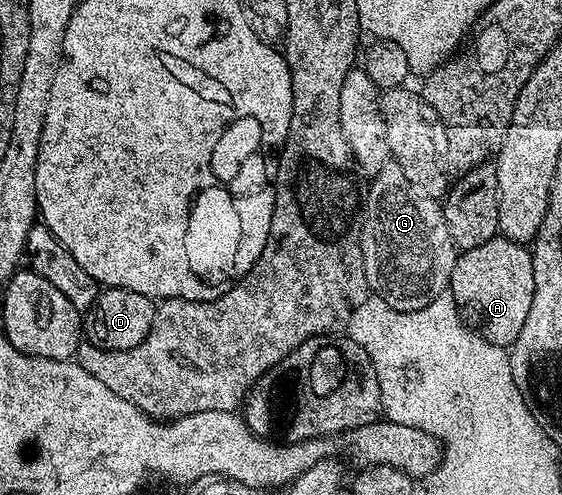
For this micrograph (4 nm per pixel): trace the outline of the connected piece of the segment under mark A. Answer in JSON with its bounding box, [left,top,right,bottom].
[448,235,534,347]

